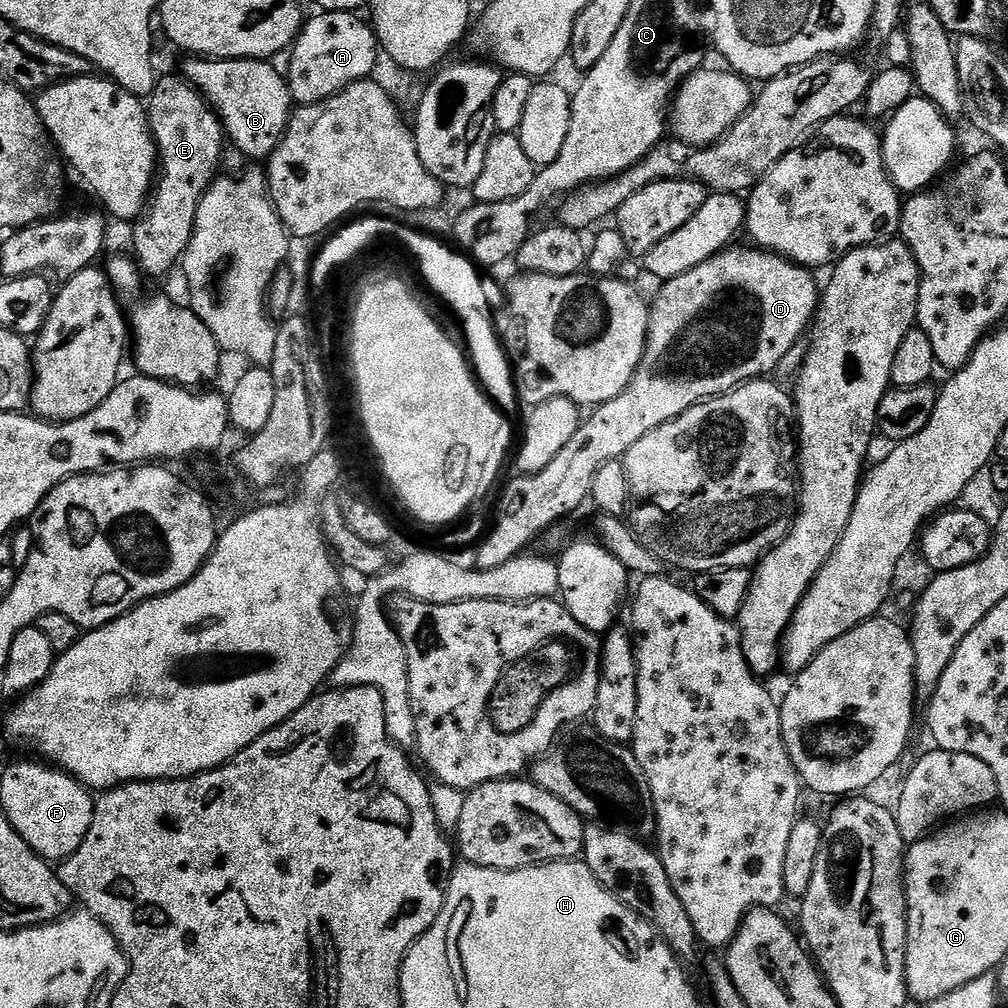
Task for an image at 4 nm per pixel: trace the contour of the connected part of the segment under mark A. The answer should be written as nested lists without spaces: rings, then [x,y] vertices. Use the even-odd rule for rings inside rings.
[[[320,12],[300,29],[296,43],[290,49],[292,61],[286,67],[288,90],[297,105],[321,104],[326,98],[337,96],[346,86],[369,79],[375,73],[372,71],[376,68],[376,52],[378,56],[376,33],[367,19],[360,18],[354,12]]]

